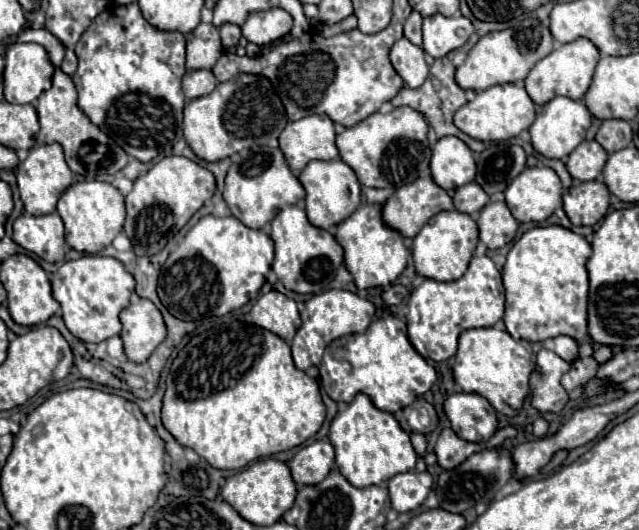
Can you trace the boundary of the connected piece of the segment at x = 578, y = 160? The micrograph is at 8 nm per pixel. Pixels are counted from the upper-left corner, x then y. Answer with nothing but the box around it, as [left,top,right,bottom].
[566,141,608,181]

